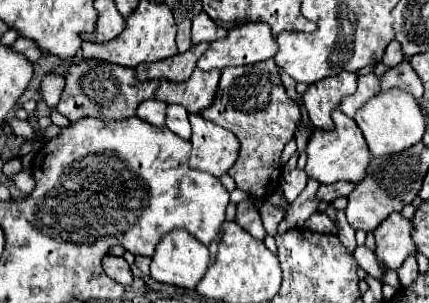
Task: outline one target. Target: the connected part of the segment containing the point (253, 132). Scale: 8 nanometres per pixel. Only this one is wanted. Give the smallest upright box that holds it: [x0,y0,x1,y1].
[200,60,302,198]

